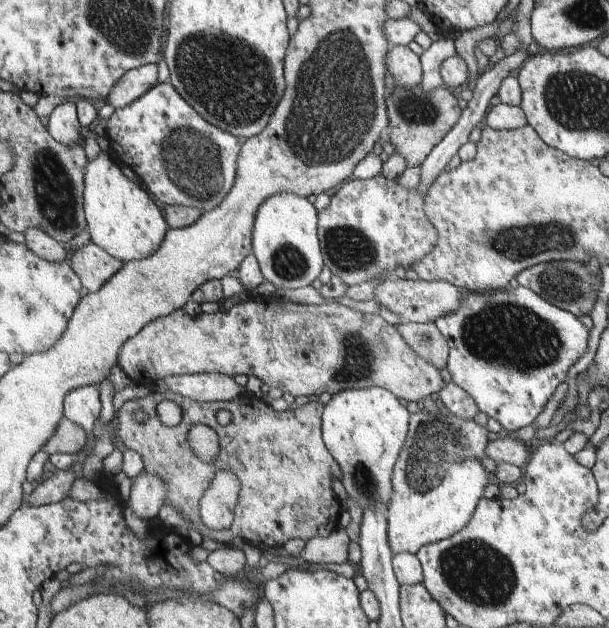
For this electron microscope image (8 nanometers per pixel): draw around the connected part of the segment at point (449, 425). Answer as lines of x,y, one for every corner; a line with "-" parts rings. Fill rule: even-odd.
421,410
417,414
413,414
411,416
409,437
406,439
404,449
402,449
400,458
398,459
393,474
394,496
392,496
392,500
388,505
389,541
391,546
393,547
393,552
395,555
397,555
398,553
417,554
418,552
420,552
420,549
423,546
448,539
451,536
454,536
455,534
458,534
462,532
462,530
464,530
464,527
470,522
470,519
473,517
478,503
482,500
482,498
484,498
484,488
486,488
487,484
491,484
492,482
494,482
492,474
484,470
484,466
482,466
482,462
480,462
480,459
488,456
488,445
494,437
495,436
493,435
493,433
489,432
486,426
478,424
475,419
464,420
464,418
460,418
460,416
455,416
452,414
452,416
448,416
448,420
444,422
444,420
440,420
440,418
438,418
438,414
434,413
433,410

